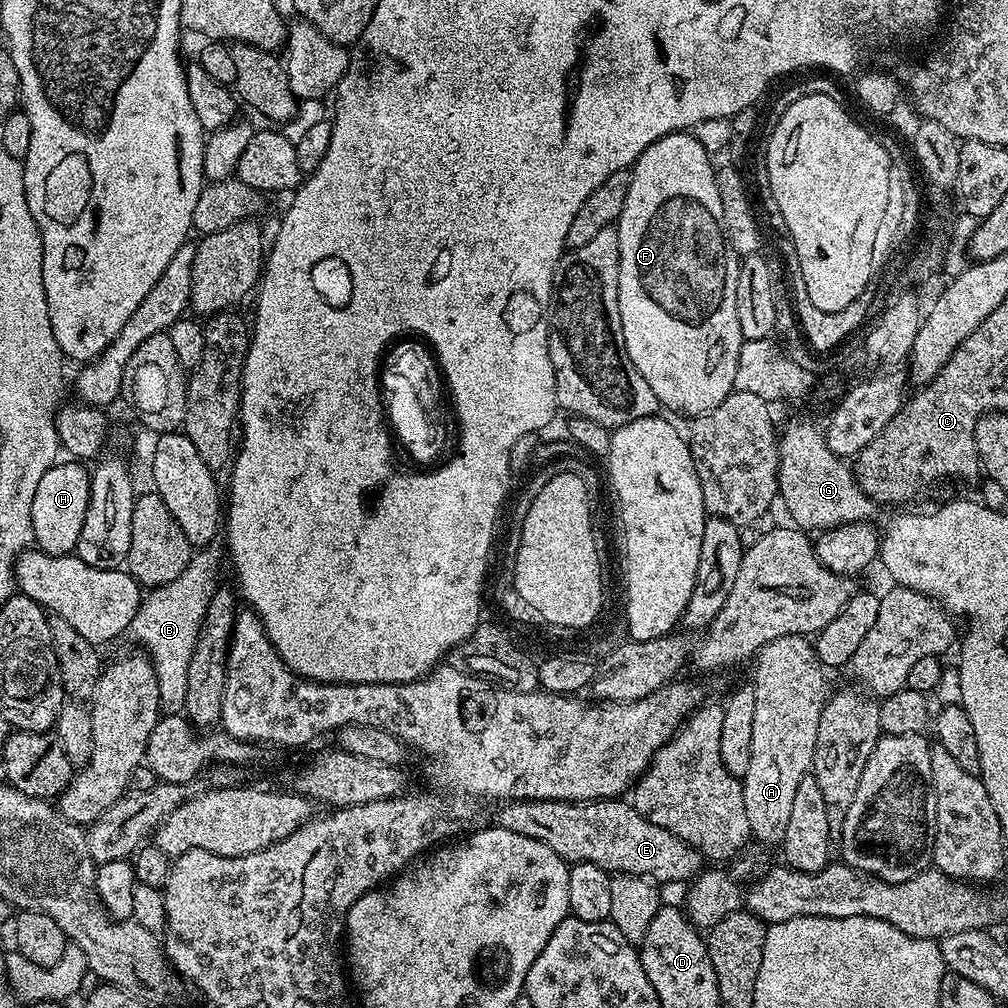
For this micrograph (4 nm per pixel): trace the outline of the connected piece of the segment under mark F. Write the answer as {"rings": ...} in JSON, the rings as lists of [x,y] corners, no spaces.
{"rings":[[[691,131],[671,132],[669,136],[658,138],[632,165],[630,171],[630,190],[626,190],[626,206],[622,206],[620,219],[614,227],[618,234],[618,250],[620,251],[620,269],[618,270],[618,314],[622,318],[622,338],[626,346],[626,354],[630,362],[646,378],[646,386],[654,390],[656,403],[661,409],[669,408],[672,412],[681,412],[687,418],[695,418],[704,412],[714,410],[718,402],[722,402],[734,390],[734,370],[738,370],[738,354],[745,339],[742,326],[738,326],[738,270],[741,257],[728,243],[728,235],[724,232],[724,207],[722,198],[718,198],[717,169],[712,168],[713,157],[696,140]]]}

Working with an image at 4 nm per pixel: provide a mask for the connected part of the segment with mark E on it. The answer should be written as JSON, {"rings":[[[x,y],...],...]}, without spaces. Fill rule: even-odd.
{"rings":[[[617,798],[614,800],[593,800],[591,802],[569,802],[566,800],[512,800],[505,803],[504,808],[500,812],[499,827],[506,830],[514,830],[514,834],[526,834],[526,838],[534,838],[538,842],[542,842],[546,846],[550,846],[550,850],[554,850],[554,854],[558,854],[563,860],[567,860],[569,865],[573,864],[593,864],[601,868],[603,872],[609,874],[623,874],[626,876],[643,876],[653,882],[664,884],[680,884],[691,881],[700,875],[702,871],[702,857],[697,848],[691,848],[686,842],[682,842],[674,834],[670,834],[670,830],[662,830],[662,826],[654,826],[654,822],[646,822],[646,818],[642,818],[642,814],[638,814],[638,810],[634,810],[631,803],[627,799]]]}

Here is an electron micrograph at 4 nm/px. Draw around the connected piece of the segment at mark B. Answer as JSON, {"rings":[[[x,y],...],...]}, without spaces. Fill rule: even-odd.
{"rings":[[[218,534],[207,546],[193,551],[192,561],[170,582],[161,588],[153,588],[141,599],[140,609],[134,614],[130,636],[141,644],[151,660],[160,691],[160,703],[165,709],[180,710],[186,698],[186,670],[190,670],[190,658],[198,642],[200,627],[208,609],[208,603],[218,587],[220,563],[227,559],[227,539]]]}

